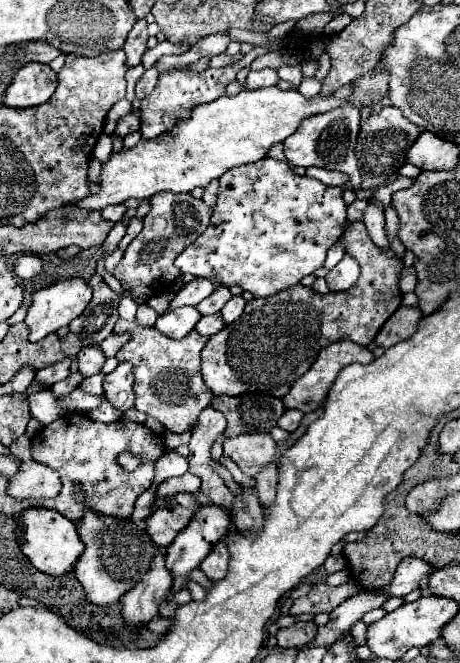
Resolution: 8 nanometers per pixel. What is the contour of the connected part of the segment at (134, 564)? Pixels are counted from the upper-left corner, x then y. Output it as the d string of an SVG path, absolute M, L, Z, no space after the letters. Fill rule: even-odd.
M86 512L78 524L78 532L82 542L86 544L86 550L78 558L74 574L84 586L86 600L96 606L110 606L118 602L120 596L124 596L140 582L140 578L150 570L154 556L160 552L152 538L148 538L148 532L126 518Z

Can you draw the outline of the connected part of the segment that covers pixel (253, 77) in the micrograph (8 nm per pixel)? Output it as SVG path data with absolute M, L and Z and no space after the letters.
M258 70L258 72L250 72L248 78L246 78L246 88L248 90L260 90L260 88L270 88L270 86L276 86L278 84L278 74L276 70Z

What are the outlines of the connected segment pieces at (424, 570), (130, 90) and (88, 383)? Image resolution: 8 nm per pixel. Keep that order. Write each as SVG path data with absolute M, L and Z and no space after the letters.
M404 558L398 564L390 584L376 588L376 592L384 594L384 596L406 596L408 592L416 590L420 586L422 578L426 578L430 572L432 572L432 566L428 566L426 562L422 562L418 558Z
M139 64L136 67L130 68L126 75L127 81L127 92L126 92L126 99L129 101L133 101L135 99L135 85L136 82L141 78L142 74L145 72L145 68L142 64Z
M94 374L92 378L84 378L80 388L90 392L90 394L104 394L104 388L102 388L102 382L104 382L104 374Z

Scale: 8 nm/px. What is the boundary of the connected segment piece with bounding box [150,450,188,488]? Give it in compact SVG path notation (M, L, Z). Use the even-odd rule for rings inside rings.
M174 450L165 452L155 463L155 478L150 488L155 488L170 476L180 476L188 470L188 460Z

